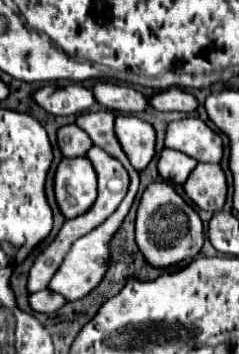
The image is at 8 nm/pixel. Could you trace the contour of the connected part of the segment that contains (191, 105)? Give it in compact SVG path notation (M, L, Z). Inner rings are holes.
M177 87L165 89L149 97L149 105L157 111L183 111L183 113L193 113L197 109L197 99Z

